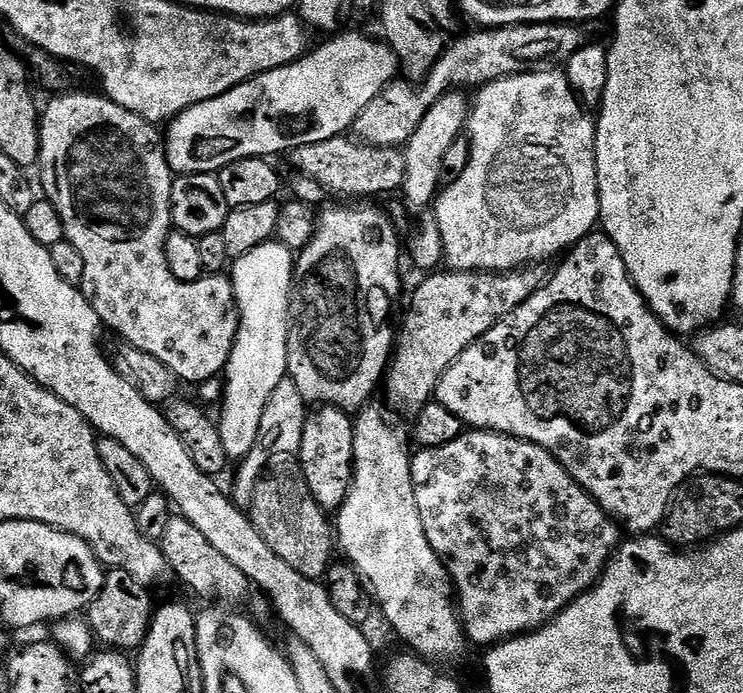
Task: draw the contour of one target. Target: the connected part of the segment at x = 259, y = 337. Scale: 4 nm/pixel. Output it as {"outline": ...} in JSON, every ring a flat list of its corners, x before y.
{"outline":[[273,238,267,244,254,246,250,254,235,257,230,264,230,279,240,321,228,364,222,373,223,397,218,423,229,461,239,462,254,450,266,402,270,402,270,394,278,390,278,382,288,376,294,253]]}

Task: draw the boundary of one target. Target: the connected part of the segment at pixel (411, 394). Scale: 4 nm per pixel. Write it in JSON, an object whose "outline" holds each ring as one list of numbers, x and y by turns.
{"outline":[[525,266,512,272,454,272,437,270,425,275,416,293,412,296,412,305,408,308,408,318,404,322,404,337,399,337,394,348,394,355,388,365,386,379,382,388,388,391,387,407,393,413,401,412,408,418,414,418,428,404,433,403,436,387,442,374,475,340,481,340,502,318,506,318,526,298,546,283,546,272,540,266]]}

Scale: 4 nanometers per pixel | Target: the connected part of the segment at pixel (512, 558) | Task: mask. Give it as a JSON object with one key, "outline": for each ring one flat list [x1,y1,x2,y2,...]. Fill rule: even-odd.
{"outline":[[468,430,457,440,441,448,420,448,412,458,412,481,418,498,422,530,426,530,430,546,434,546,434,550,444,561,449,576,452,577,454,600,458,605,460,622,471,643,473,640,476,644,491,646,513,636,522,636,525,632,534,632,544,624,550,623,566,605,587,592,600,579,622,540,621,525,602,510,600,503,545,448,513,436,504,436,501,432]]}

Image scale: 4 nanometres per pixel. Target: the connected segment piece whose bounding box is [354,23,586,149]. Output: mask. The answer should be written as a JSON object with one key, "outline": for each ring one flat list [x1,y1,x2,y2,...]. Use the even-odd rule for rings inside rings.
{"outline":[[512,24,508,28,486,28,483,30,472,30,469,36,460,34,456,40,445,47,444,53,436,59,425,80,409,82,404,78,397,78,386,85,377,96,358,114,354,125,354,132,363,143,372,144,375,148,399,148,403,149,414,130,422,126,422,118,426,118,426,110,434,106,442,97,453,90,479,89,481,86,494,82,500,76,517,76,523,72,542,72,555,69,568,63,570,54,574,54,586,42,583,27,571,24]]}

